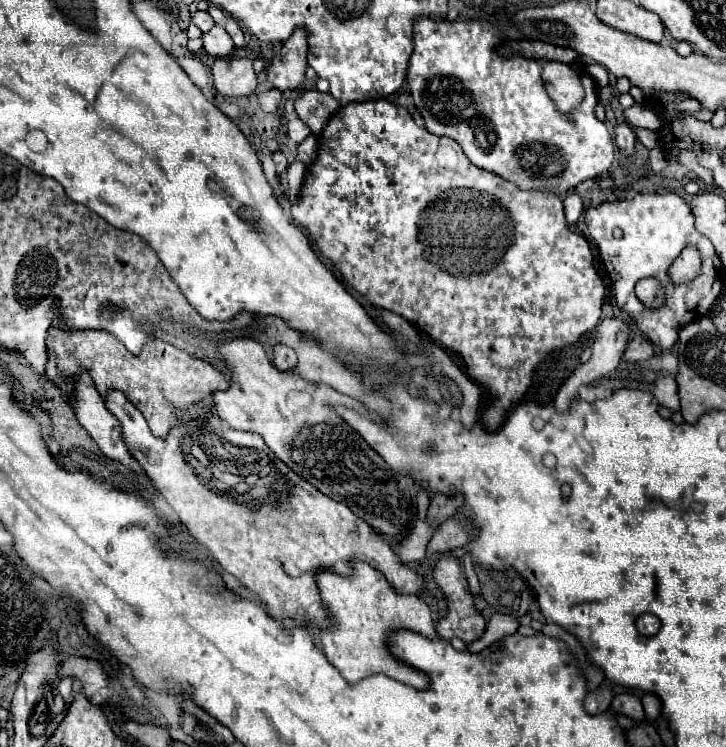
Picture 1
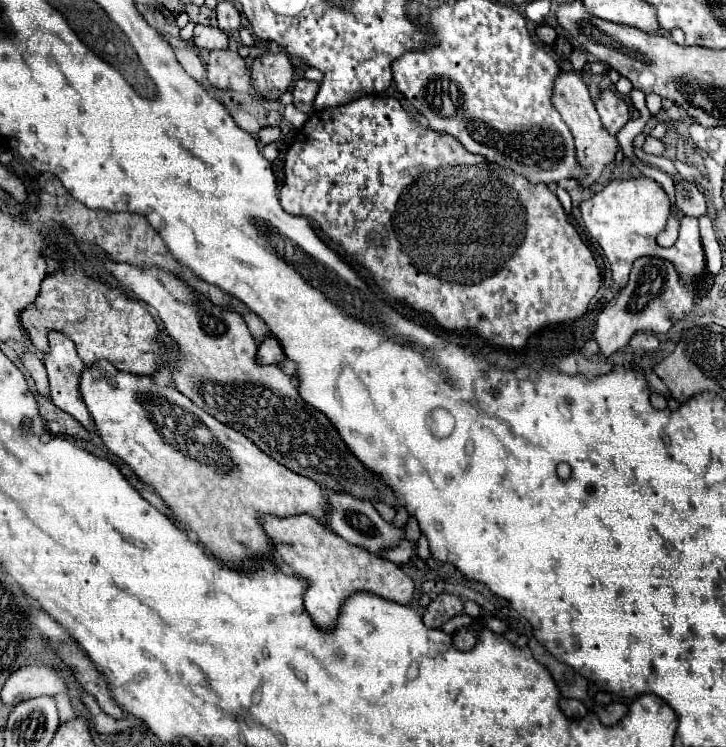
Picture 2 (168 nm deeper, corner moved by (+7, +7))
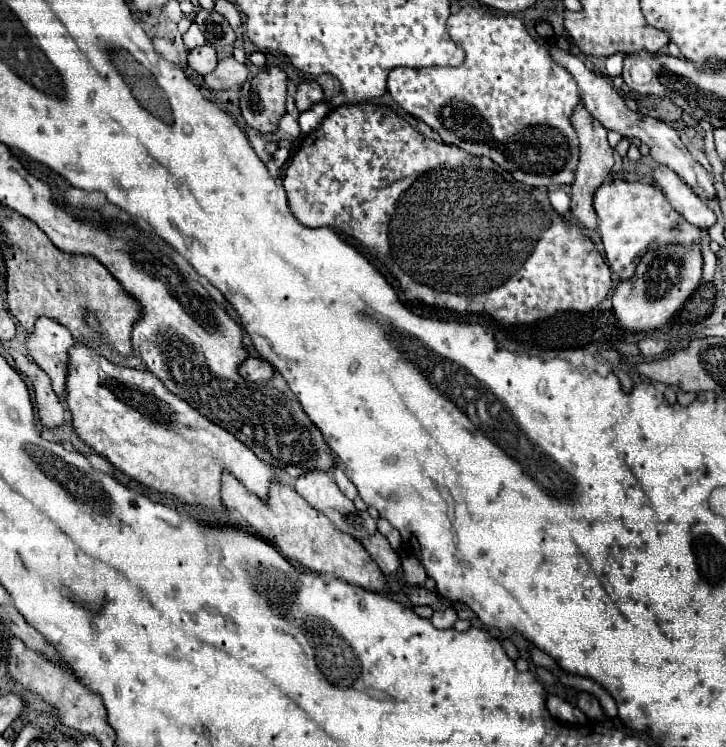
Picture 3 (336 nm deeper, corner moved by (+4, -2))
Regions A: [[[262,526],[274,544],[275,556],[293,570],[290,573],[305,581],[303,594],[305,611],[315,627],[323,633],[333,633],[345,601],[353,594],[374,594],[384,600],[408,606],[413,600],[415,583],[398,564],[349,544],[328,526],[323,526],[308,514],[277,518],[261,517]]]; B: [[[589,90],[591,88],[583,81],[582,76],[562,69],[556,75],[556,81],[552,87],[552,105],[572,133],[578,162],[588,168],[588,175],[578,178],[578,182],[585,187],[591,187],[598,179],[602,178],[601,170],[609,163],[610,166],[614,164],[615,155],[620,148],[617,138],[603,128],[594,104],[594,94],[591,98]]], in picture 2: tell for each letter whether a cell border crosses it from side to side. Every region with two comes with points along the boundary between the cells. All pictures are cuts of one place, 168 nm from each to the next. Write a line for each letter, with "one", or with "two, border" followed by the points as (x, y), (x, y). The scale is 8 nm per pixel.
A: one
B: one

